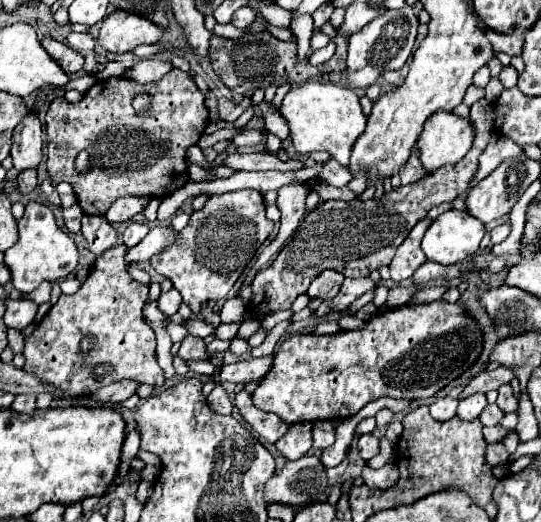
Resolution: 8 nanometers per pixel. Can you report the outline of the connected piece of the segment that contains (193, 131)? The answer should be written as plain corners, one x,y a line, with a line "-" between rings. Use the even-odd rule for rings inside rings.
177,68
151,84
137,84
129,78
99,80
77,104
55,98
45,116
49,142
47,172
51,182
73,184
85,214
105,214
121,196
165,198
189,182
187,148
197,144
209,122
203,100
193,78
-
137,92
155,96
151,110
141,116
131,110
131,98
-
81,150
87,150
91,156
91,172
87,176
77,176
73,166

